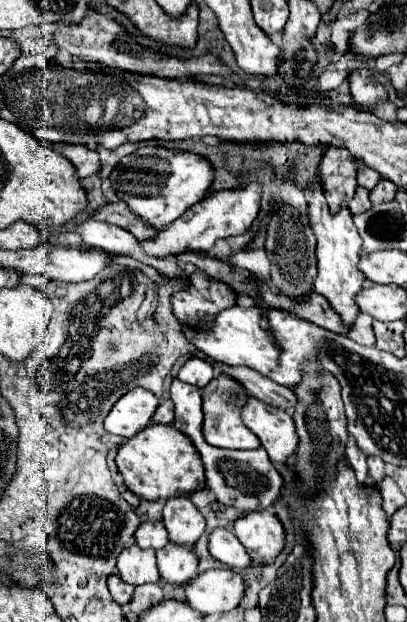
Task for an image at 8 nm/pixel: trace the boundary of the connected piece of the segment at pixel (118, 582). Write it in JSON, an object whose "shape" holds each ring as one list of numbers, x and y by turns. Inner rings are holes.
{"shape":[[111,575,111,577,107,579,107,585,109,585,109,591,111,591,113,599,115,599,119,605,127,605,127,603,131,601,135,587,129,585,129,583,125,583,119,575]]}

